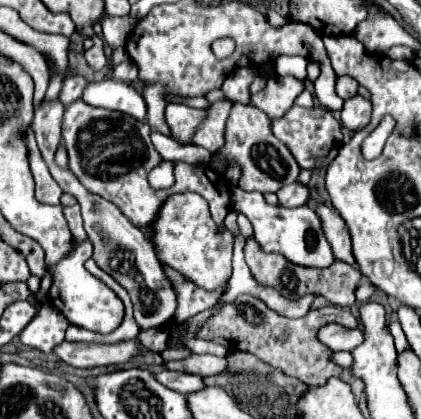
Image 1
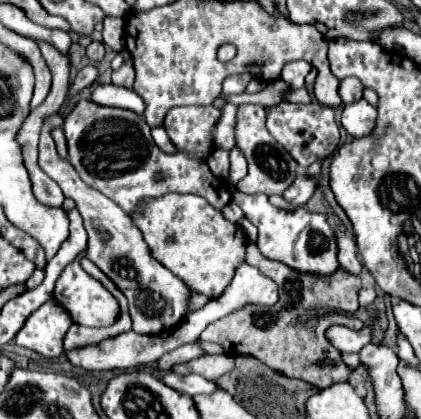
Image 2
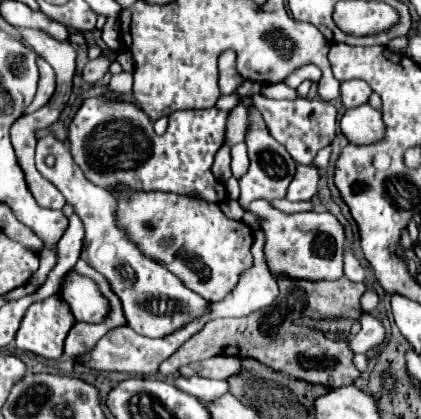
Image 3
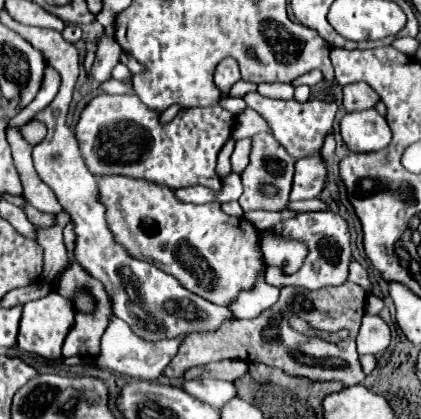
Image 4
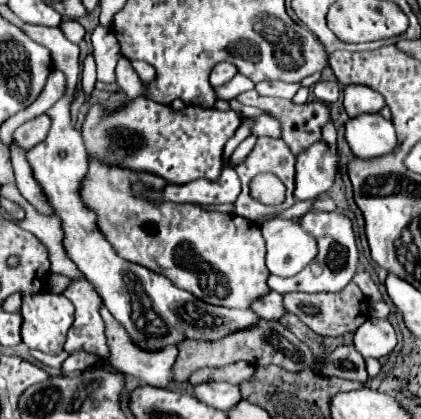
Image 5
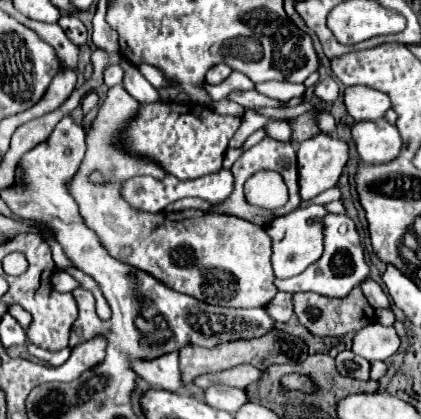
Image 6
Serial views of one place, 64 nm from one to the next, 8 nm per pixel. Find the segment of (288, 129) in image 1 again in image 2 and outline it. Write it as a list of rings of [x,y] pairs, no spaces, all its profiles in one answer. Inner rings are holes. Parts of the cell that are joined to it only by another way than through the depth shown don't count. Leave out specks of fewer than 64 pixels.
[[[282,102],[276,108],[266,110],[268,120],[266,126],[270,134],[288,150],[288,154],[302,166],[308,168],[316,160],[326,160],[330,158],[340,142],[340,130],[334,120],[332,108],[312,102],[312,104],[292,104],[292,102]]]

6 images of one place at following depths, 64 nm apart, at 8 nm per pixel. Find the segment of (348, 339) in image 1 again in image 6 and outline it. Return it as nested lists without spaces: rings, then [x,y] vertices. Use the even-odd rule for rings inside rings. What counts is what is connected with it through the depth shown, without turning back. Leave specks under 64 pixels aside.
[[[372,322],[354,334],[352,350],[366,360],[388,360],[400,346],[394,326]]]

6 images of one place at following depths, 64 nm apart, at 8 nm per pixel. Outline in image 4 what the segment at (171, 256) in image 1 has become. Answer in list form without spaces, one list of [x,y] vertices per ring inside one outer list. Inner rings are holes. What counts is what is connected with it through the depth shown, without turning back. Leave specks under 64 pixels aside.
[[[108,176],[108,180],[98,180],[98,184],[100,184],[100,200],[104,200],[104,204],[108,206],[108,224],[116,240],[120,240],[120,244],[124,244],[124,248],[128,248],[132,256],[156,264],[164,272],[176,276],[176,280],[180,280],[180,284],[184,284],[184,288],[188,288],[190,292],[220,306],[226,306],[230,300],[236,298],[236,294],[242,288],[250,288],[254,284],[262,264],[258,254],[258,232],[246,218],[236,220],[234,216],[224,214],[218,202],[208,204],[182,202],[174,196],[172,190],[148,184],[146,180]]]

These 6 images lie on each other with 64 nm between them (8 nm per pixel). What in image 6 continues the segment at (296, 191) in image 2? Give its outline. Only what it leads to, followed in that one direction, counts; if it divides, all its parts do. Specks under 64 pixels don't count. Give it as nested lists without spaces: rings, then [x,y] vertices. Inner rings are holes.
[[[320,136],[298,148],[298,184],[300,198],[310,200],[320,192],[336,186],[338,176],[348,160],[348,146],[338,138]]]

